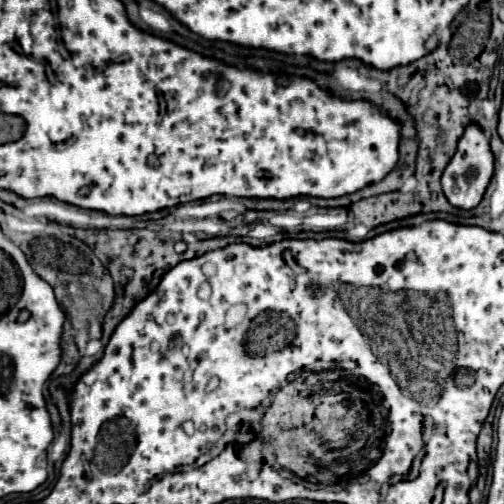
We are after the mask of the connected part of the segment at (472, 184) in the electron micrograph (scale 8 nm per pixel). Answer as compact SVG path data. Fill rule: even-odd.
M470 124L464 132L464 136L458 142L458 152L454 154L454 158L450 160L450 164L446 166L444 174L442 174L442 190L448 198L448 202L454 208L462 208L462 210L472 210L480 204L484 190L492 178L494 172L494 156L490 152L490 144L488 138L484 136L484 132L476 126ZM454 158L462 158L462 162L454 162Z

